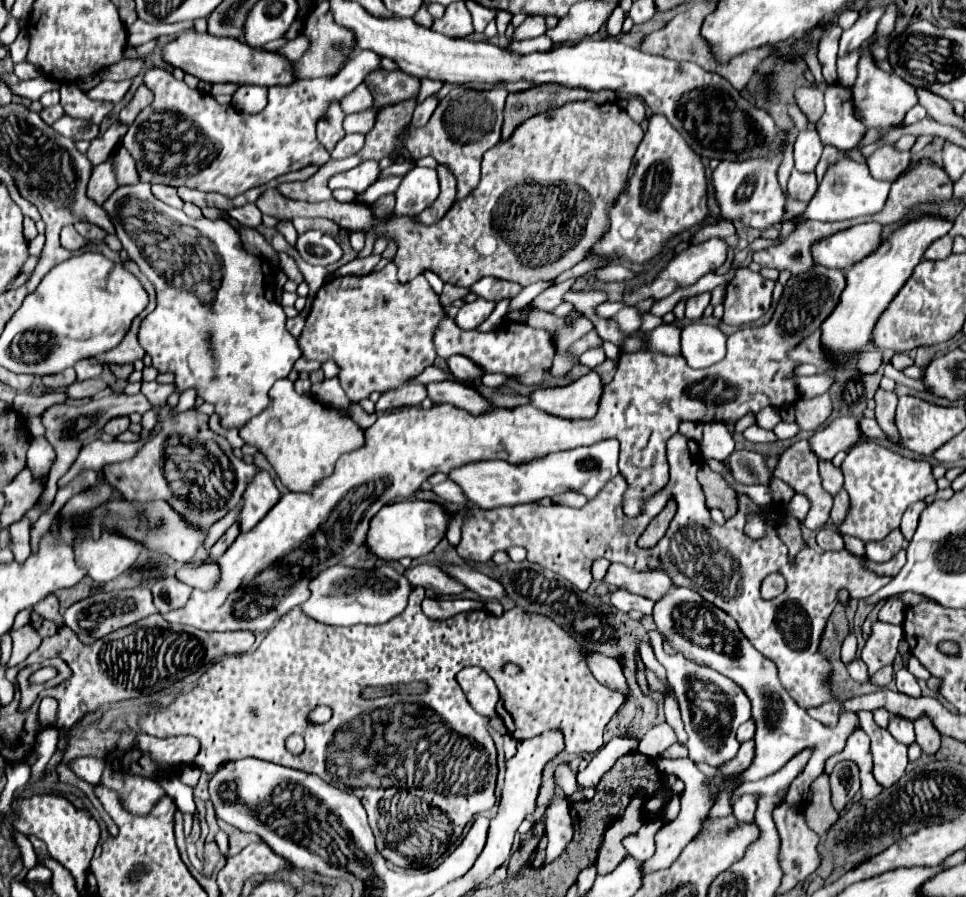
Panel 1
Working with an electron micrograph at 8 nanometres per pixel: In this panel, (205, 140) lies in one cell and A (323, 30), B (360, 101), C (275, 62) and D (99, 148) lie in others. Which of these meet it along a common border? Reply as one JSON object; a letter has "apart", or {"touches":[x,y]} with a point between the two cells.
{"A":{"touches":[329,76]},"B":{"touches":[353,89]},"C":{"touches":[281,84]},"D":{"touches":[124,134]}}

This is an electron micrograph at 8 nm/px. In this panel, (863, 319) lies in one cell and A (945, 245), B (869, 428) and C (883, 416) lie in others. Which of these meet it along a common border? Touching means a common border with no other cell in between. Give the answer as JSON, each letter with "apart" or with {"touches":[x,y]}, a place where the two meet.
{"A":{"touches":[932,243]},"B":"apart","C":"apart"}

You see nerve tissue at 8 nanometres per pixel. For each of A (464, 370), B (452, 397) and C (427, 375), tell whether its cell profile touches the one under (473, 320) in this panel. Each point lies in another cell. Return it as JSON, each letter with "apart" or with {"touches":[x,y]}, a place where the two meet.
{"A":"apart","B":"apart","C":"apart"}

